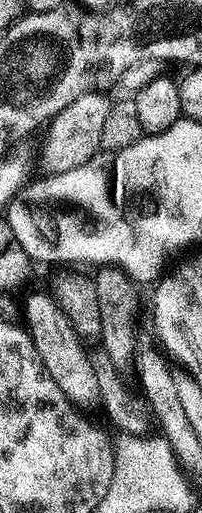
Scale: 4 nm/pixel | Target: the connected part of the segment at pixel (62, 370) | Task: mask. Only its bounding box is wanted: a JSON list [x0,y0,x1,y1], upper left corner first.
[20,293,98,403]

